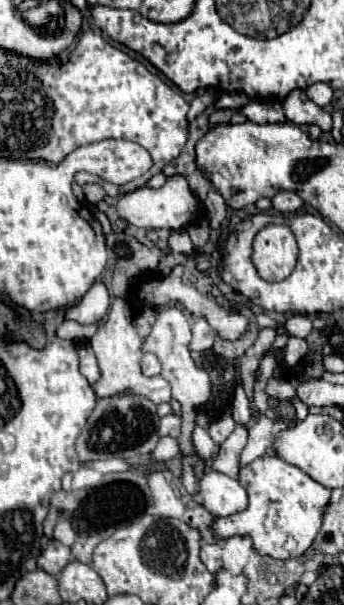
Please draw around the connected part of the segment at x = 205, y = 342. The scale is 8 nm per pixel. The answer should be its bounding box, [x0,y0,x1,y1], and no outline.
[190,318,216,352]

